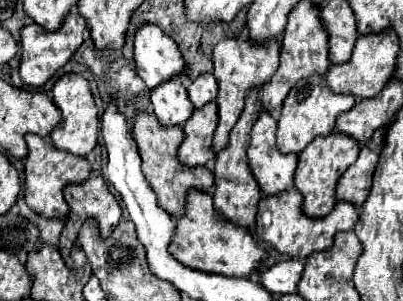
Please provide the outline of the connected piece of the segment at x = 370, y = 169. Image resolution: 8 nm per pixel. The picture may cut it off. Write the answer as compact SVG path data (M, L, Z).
M379 127L371 141L361 147L359 159L343 173L343 177L337 183L337 199L339 201L349 201L355 207L361 207L363 201L367 199L371 191L371 179L377 167L377 159L383 147L385 139L385 127Z

